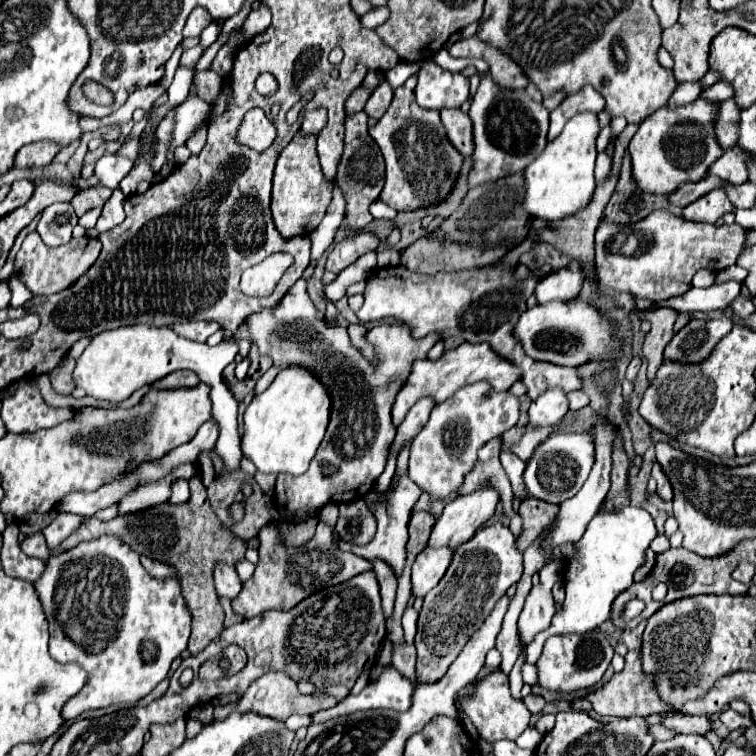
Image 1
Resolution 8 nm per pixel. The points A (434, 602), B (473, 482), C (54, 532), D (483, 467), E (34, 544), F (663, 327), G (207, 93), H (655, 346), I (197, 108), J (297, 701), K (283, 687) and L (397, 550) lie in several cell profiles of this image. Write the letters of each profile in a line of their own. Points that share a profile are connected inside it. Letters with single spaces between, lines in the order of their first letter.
A
B D
C
E
F H
G
I
J K
L

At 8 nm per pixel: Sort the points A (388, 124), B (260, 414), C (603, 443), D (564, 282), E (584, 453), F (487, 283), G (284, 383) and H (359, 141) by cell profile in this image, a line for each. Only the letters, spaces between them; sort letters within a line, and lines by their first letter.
A
B G
C
D
E
F
H

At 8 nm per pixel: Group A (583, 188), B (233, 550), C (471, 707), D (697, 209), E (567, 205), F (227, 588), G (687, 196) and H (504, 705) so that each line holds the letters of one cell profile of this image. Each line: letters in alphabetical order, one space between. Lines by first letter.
A E
B
C H
D
F
G

